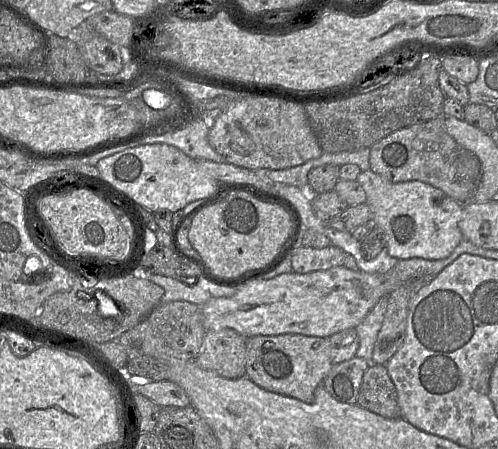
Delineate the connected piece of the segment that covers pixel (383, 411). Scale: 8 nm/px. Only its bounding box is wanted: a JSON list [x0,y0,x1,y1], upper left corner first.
[357,363,401,419]

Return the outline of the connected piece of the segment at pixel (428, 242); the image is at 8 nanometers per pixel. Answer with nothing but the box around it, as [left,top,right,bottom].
[357,169,464,260]

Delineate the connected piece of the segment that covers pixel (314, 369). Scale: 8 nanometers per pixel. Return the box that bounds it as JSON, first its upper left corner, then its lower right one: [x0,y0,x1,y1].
[246,334,333,404]

